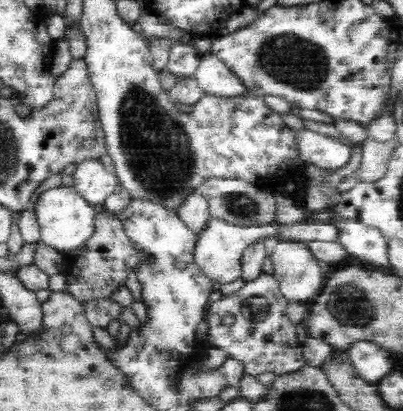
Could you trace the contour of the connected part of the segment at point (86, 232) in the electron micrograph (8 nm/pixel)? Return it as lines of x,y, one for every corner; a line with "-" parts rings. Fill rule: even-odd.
59,186
46,190
36,204
36,217
41,229
41,239
56,251
79,251
96,230
97,207
88,204
74,186

